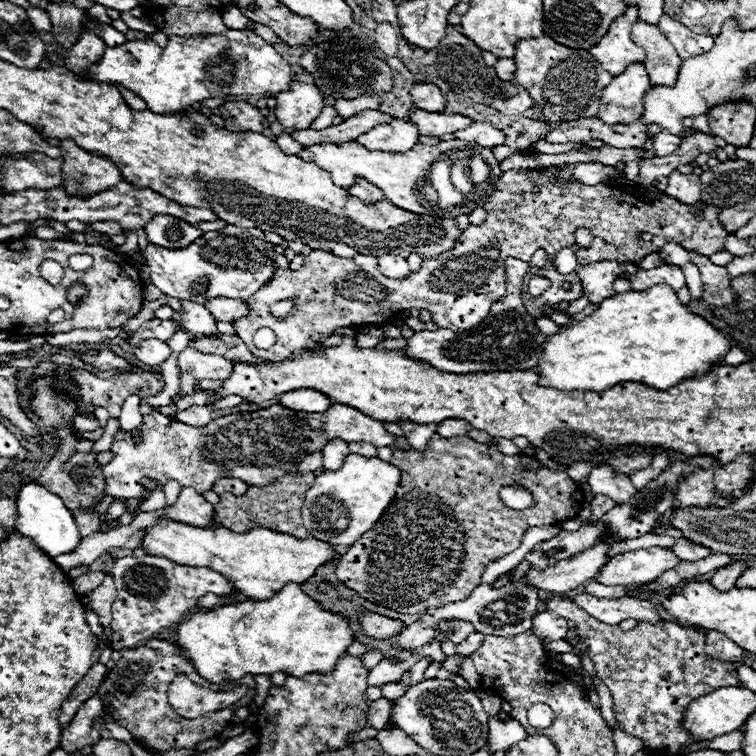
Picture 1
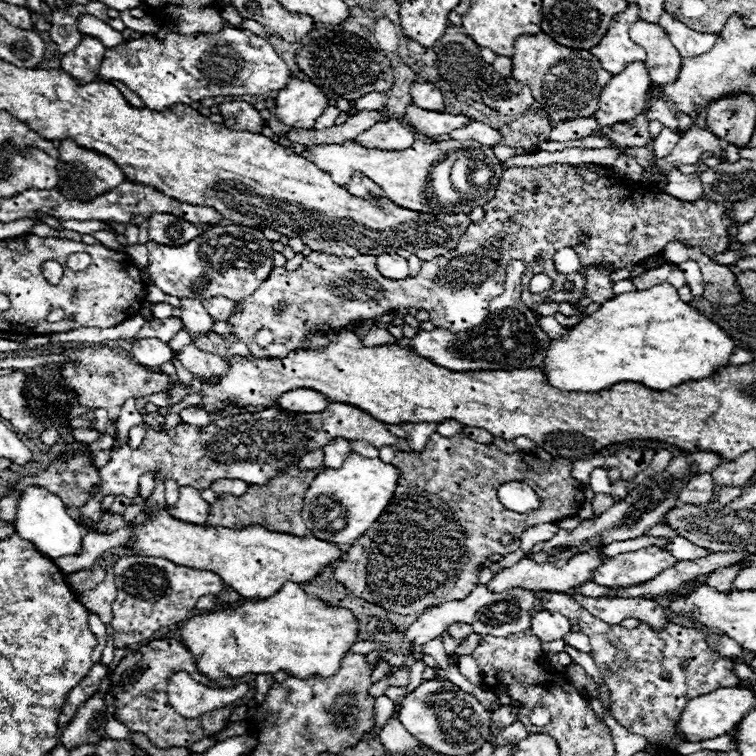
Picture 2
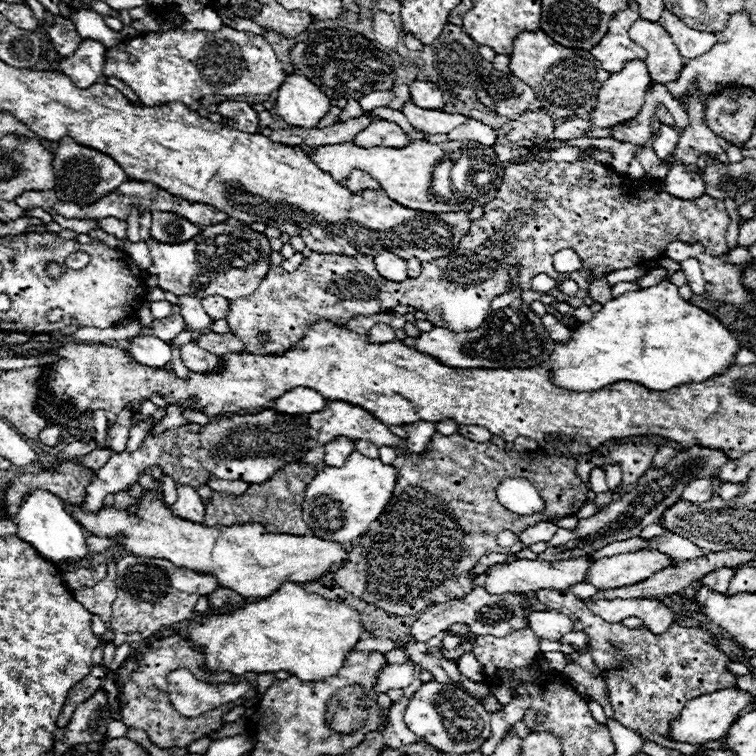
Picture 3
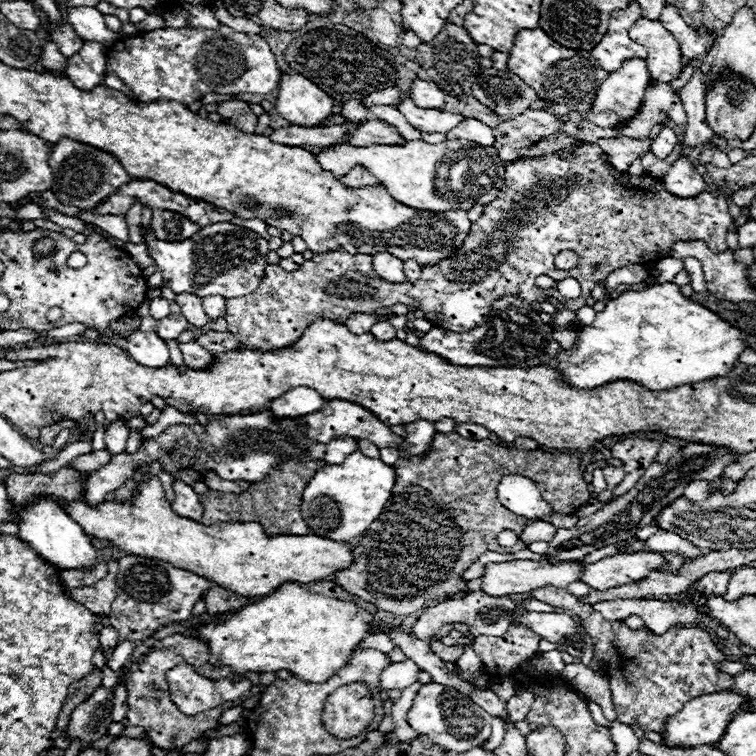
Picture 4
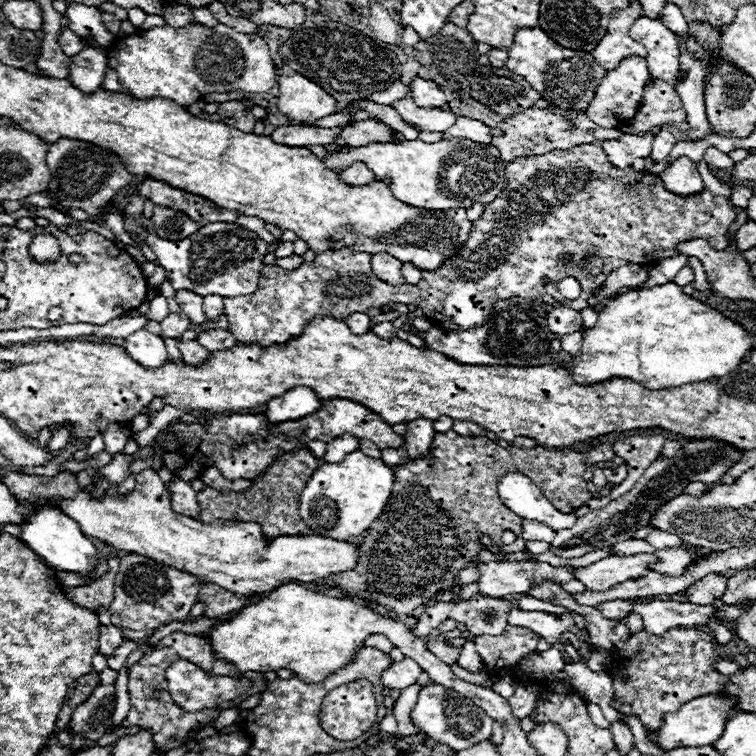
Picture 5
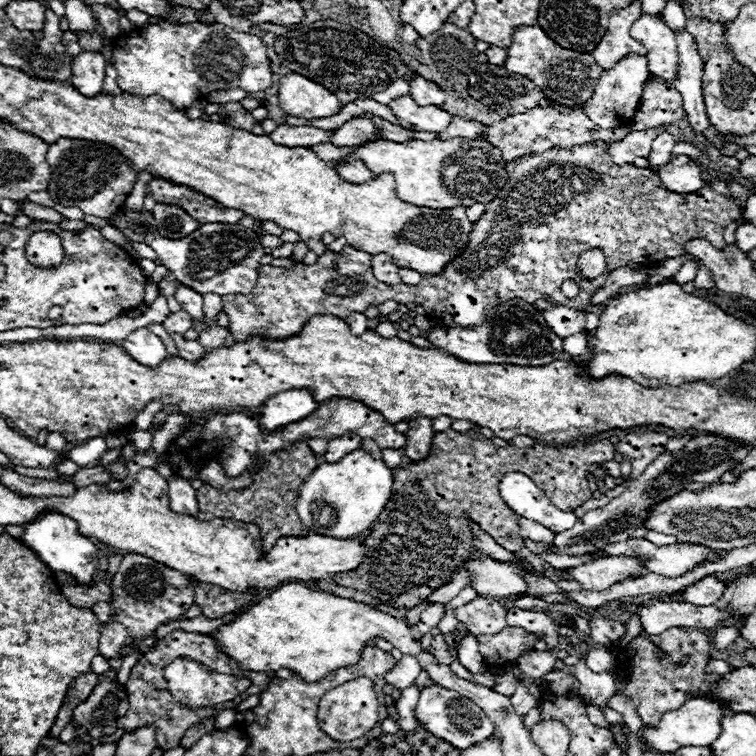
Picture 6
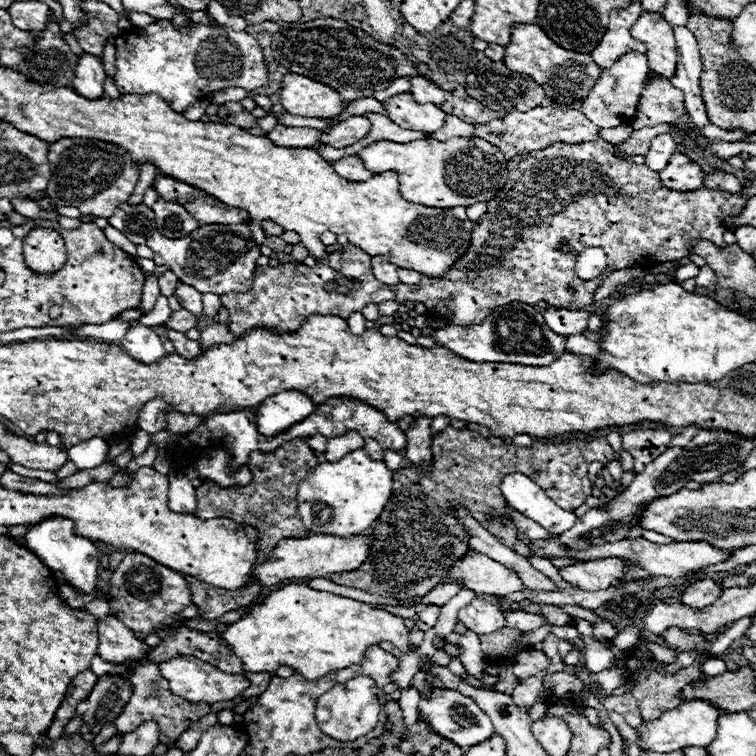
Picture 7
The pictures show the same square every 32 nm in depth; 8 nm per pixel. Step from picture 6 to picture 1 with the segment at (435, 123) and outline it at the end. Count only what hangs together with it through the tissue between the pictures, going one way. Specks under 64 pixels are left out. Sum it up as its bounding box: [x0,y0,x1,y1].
[408,108,470,136]

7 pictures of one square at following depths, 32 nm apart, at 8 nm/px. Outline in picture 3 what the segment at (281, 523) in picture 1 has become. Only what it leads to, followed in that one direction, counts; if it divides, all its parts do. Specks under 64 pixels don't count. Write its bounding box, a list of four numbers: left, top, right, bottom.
[204,462,316,536]

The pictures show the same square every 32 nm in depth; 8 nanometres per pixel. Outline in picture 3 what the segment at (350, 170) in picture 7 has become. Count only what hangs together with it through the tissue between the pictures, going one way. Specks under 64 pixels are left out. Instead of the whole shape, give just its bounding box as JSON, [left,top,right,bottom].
[344,168,378,192]

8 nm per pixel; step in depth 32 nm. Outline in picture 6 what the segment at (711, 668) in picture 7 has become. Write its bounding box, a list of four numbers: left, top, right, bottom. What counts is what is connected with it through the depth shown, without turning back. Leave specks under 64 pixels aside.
[706,660,734,674]

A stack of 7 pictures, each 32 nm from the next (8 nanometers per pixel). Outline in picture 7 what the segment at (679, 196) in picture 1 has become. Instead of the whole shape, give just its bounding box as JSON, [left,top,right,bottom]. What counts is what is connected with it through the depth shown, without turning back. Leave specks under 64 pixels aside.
[660,154,704,192]

